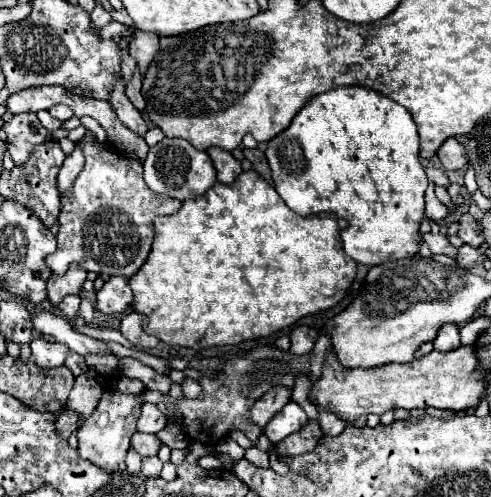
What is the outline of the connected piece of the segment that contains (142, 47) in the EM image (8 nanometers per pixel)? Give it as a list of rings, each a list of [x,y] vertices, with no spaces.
[[[134,30],[134,38],[130,42],[130,54],[136,58],[142,74],[146,74],[146,68],[156,56],[156,52],[158,52],[158,36],[154,32]]]

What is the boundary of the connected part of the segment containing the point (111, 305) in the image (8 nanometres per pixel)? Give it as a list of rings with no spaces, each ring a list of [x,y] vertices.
[[[114,276],[110,278],[102,290],[96,292],[96,308],[102,314],[120,314],[130,308],[132,302],[132,290],[128,288],[126,278]]]

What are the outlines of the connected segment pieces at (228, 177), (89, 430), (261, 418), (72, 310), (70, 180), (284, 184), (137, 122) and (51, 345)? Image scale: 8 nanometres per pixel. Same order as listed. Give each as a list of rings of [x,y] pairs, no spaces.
[[[216,146],[208,148],[206,152],[208,152],[208,156],[212,158],[214,168],[218,170],[218,182],[222,182],[222,184],[232,184],[232,182],[236,180],[236,176],[242,172],[240,162],[238,162],[230,152],[226,152],[226,150],[222,150],[222,148],[216,148]]]
[[[112,386],[104,392],[98,408],[84,420],[76,432],[78,436],[78,454],[80,458],[100,466],[108,474],[126,470],[126,452],[130,448],[130,438],[136,432],[136,420],[140,416],[140,404],[138,396],[126,396],[116,392]]]
[[[272,388],[262,398],[256,400],[256,404],[250,410],[250,416],[252,416],[254,424],[258,424],[260,428],[264,428],[266,422],[276,412],[280,412],[288,402],[290,402],[290,390],[288,388]]]
[[[76,294],[76,296],[66,296],[66,298],[60,302],[60,306],[58,306],[60,314],[62,314],[64,318],[68,318],[68,320],[76,318],[78,308],[80,308],[80,296],[78,296],[78,294]]]
[[[76,144],[72,154],[66,156],[64,166],[60,168],[60,174],[58,174],[60,192],[66,192],[66,190],[72,188],[76,176],[80,174],[80,168],[84,168],[84,152],[80,152],[80,144]]]
[[[348,86],[348,88],[336,88],[336,90],[330,90],[330,92],[324,92],[324,94],[318,94],[314,96],[298,114],[296,118],[292,120],[292,124],[282,132],[278,134],[274,140],[268,142],[268,150],[266,150],[266,158],[268,158],[268,164],[270,164],[270,170],[272,170],[272,178],[274,178],[274,188],[276,192],[282,196],[282,200],[288,204],[288,208],[292,208],[296,214],[300,216],[312,216],[312,214],[322,214],[322,212],[332,212],[336,214],[338,218],[344,218],[348,220],[348,228],[344,230],[344,252],[356,260],[358,264],[364,264],[364,266],[376,266],[376,264],[384,264],[388,260],[402,260],[402,258],[412,258],[418,254],[418,248],[420,248],[420,222],[424,220],[424,192],[426,192],[426,186],[428,186],[428,180],[426,180],[426,174],[424,174],[424,168],[420,164],[420,156],[418,156],[418,132],[416,132],[416,124],[410,116],[410,112],[400,106],[398,102],[392,102],[390,98],[374,92],[374,90],[368,90],[368,88],[358,88],[358,86]]]
[[[122,74],[116,76],[116,88],[112,88],[112,96],[108,98],[108,104],[114,108],[118,120],[120,120],[124,126],[128,126],[132,132],[136,132],[136,134],[140,134],[140,136],[146,134],[148,126],[146,126],[142,114],[130,104],[130,100],[128,100],[126,94],[124,94],[124,78],[122,78]]]
[[[34,338],[30,342],[32,348],[32,356],[36,358],[36,366],[42,370],[50,370],[56,366],[62,366],[70,348],[64,348],[64,344],[56,344],[56,342],[48,342],[44,338]]]

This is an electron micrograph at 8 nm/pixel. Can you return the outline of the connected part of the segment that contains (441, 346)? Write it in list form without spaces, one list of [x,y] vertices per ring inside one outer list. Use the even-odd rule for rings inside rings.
[[[444,324],[444,328],[440,328],[440,332],[434,340],[434,350],[450,352],[450,350],[456,350],[458,346],[460,346],[458,326],[456,324]]]

